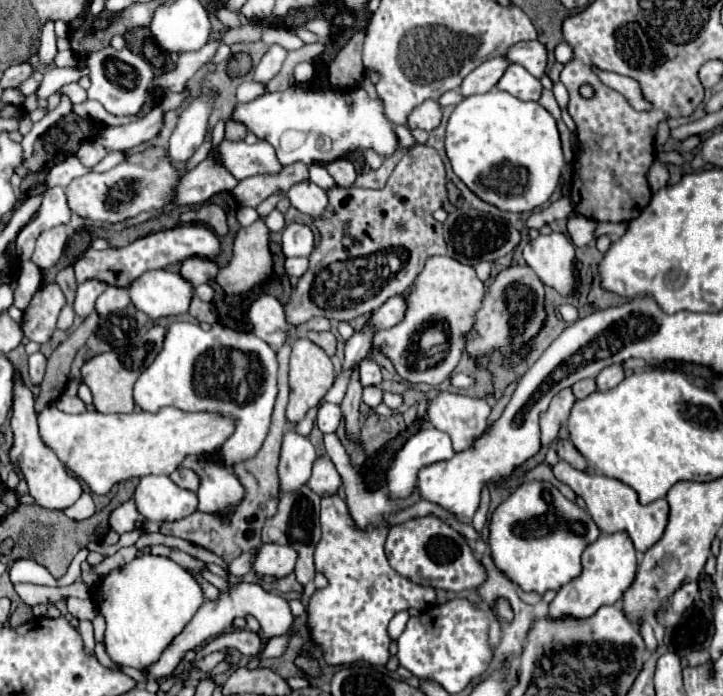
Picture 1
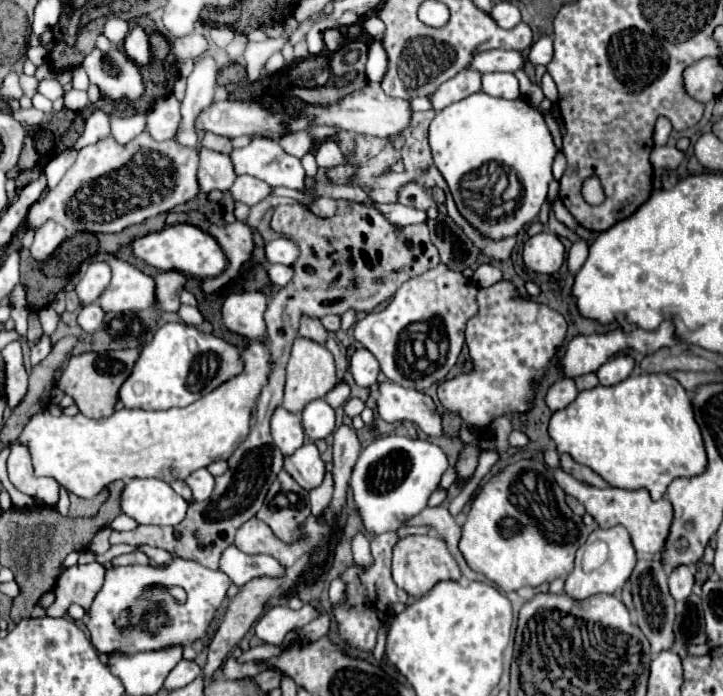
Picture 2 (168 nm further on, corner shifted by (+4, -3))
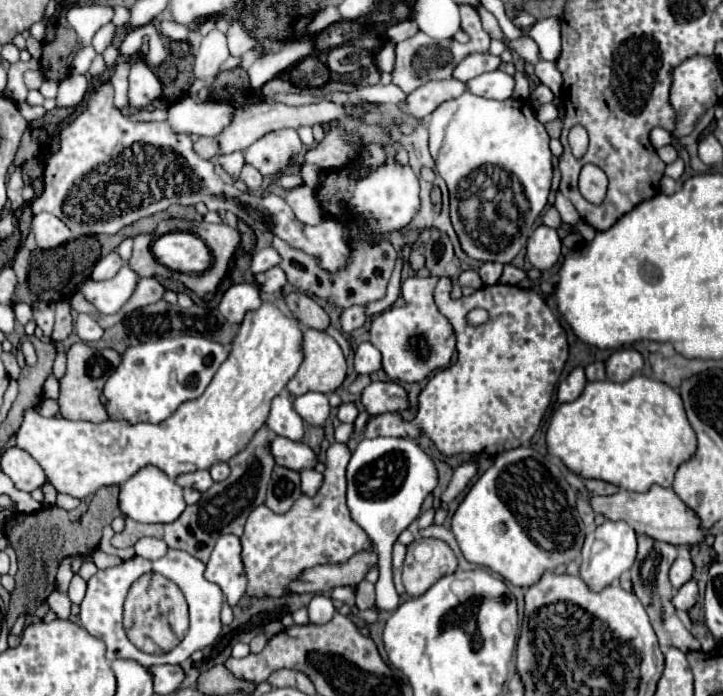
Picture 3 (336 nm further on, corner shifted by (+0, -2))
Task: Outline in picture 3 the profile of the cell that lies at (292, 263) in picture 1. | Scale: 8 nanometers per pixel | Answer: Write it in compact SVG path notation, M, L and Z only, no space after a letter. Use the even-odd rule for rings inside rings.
M271 267L271 269L267 269L265 273L255 275L255 283L257 283L259 289L265 291L265 293L277 293L277 291L281 291L281 289L285 287L287 279L283 277L283 271L281 271L279 267Z

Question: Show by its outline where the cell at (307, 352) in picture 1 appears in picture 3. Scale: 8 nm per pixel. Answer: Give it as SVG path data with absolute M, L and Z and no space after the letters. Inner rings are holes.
M305 329L303 351L303 363L287 385L293 397L307 391L333 393L337 387L341 387L347 371L347 361L331 335L325 331Z

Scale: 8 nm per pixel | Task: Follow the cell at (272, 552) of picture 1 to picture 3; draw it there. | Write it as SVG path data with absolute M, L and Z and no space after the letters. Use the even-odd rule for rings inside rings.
M235 535L219 537L205 569L205 579L219 585L225 601L235 607L237 601L243 597L243 589L247 579L243 577L243 563L239 557L241 543Z

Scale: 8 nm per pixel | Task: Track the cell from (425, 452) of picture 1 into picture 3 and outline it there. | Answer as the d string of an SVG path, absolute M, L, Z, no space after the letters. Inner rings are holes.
M375 437L375 439L363 439L357 449L351 455L351 461L347 465L347 507L351 511L351 519L369 535L373 541L377 553L379 553L379 581L375 583L377 589L377 607L385 611L395 611L399 607L399 595L393 585L391 575L391 547L397 541L399 533L411 525L419 517L421 505L425 497L435 489L437 485L437 469L435 463L423 453L423 449L403 437Z

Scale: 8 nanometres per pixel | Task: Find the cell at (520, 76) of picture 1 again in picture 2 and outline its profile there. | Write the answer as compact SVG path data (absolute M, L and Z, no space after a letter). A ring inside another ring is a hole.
M509 72L483 74L483 92L487 92L489 96L499 96L499 98L509 98L509 100L521 98L519 82Z

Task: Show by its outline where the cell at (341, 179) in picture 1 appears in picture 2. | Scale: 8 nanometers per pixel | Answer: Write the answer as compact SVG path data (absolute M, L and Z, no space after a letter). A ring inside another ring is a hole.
M325 140L317 148L315 158L317 158L319 168L333 168L333 166L339 166L345 162L345 156L343 156L343 152L335 140Z

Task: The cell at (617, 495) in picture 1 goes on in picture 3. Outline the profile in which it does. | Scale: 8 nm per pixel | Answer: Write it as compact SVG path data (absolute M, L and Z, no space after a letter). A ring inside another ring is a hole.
M653 485L647 493L619 491L611 497L591 495L589 503L595 513L601 513L611 521L619 521L619 519L627 521L637 533L645 533L649 537L667 541L671 545L697 545L707 535L707 531L701 527L701 519L697 517L697 513L691 507L687 507L671 487Z

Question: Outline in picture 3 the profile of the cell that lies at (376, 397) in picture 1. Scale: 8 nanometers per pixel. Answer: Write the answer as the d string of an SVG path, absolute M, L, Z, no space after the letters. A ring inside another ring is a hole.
M345 403L345 405L341 405L339 411L337 411L337 419L339 419L341 423L353 423L355 417L357 417L357 407L355 407L353 403Z

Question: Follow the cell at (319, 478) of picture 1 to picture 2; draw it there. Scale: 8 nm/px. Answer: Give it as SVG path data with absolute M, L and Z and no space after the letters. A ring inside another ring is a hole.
M305 444L291 458L285 458L285 470L305 490L313 490L321 486L327 472L325 462L321 460L315 444Z

